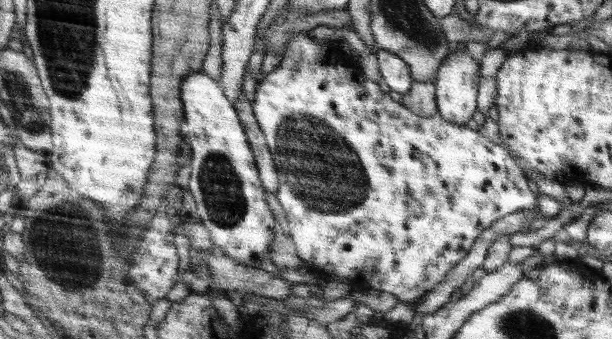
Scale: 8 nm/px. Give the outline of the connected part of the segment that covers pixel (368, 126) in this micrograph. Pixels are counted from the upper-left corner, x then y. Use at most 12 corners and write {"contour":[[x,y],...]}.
{"contour":[[301,30],[251,105],[296,254],[418,302],[538,194]]}

